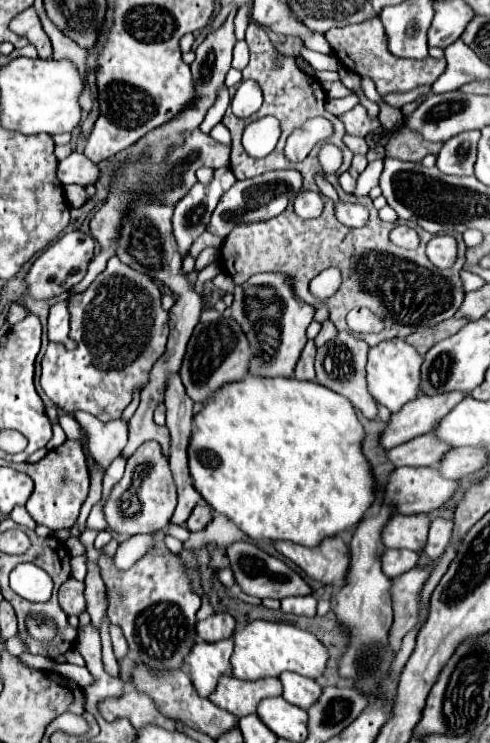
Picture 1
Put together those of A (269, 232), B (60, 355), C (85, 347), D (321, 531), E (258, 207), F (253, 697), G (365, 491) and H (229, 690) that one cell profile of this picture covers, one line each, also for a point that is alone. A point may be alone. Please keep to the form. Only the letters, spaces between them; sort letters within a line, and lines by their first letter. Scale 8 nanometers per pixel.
A
B C
D G
E
F H

